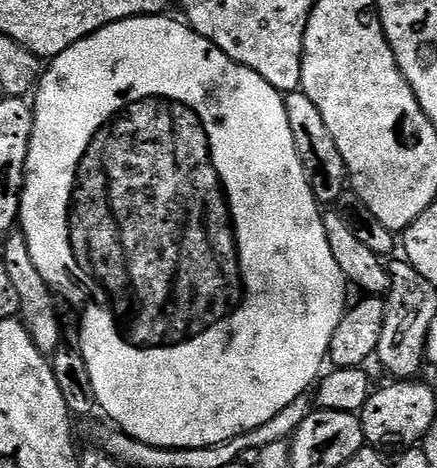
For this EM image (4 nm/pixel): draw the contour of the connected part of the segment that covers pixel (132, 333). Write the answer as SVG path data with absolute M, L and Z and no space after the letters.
M155 16L152 18L126 18L123 22L108 24L95 34L89 34L84 40L72 44L60 56L56 56L45 67L44 73L36 87L32 98L34 107L34 127L32 140L28 148L26 161L26 179L22 185L22 213L20 215L20 233L28 240L28 252L32 252L32 264L36 264L36 272L40 272L43 282L59 299L63 298L70 306L75 306L82 313L82 327L78 330L78 342L84 360L88 364L88 372L92 372L92 388L96 388L98 410L106 413L115 422L119 431L132 435L149 446L164 448L208 448L212 444L220 444L232 440L250 430L260 428L280 412L280 408L288 408L292 400L303 397L306 389L315 385L320 371L323 369L322 358L330 353L332 332L336 332L336 324L348 308L346 288L348 281L342 275L340 267L329 248L328 236L325 235L322 223L323 211L315 202L310 185L306 179L304 168L300 164L300 156L296 152L296 140L292 140L292 128L288 128L288 112L286 99L268 79L262 77L256 70L234 62L220 48L216 48L204 36L191 30L185 21L173 22L170 16Z

